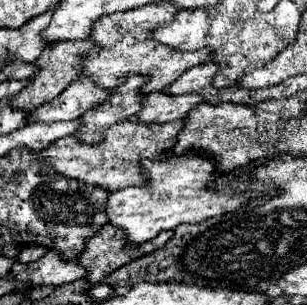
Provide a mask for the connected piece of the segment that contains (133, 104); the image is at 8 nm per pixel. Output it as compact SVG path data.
M128 75L126 83L116 87L114 95L104 101L98 109L88 113L88 133L78 133L86 143L102 143L108 127L122 123L142 109L142 87L146 85L146 75Z

